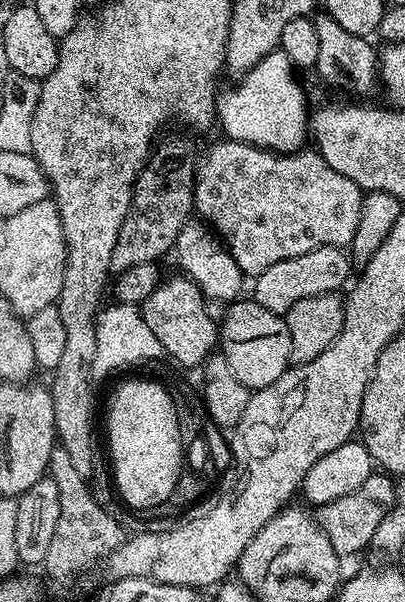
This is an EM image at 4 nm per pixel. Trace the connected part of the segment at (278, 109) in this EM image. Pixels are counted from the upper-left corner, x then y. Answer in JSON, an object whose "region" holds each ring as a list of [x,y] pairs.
{"region":[[[277,48],[269,52],[265,58],[258,60],[254,68],[250,68],[239,79],[233,90],[228,90],[216,99],[216,117],[218,126],[224,129],[223,137],[233,142],[248,142],[252,146],[260,146],[264,150],[274,150],[277,154],[295,154],[310,138],[310,105],[302,87],[296,83],[297,71],[292,62]]]}

